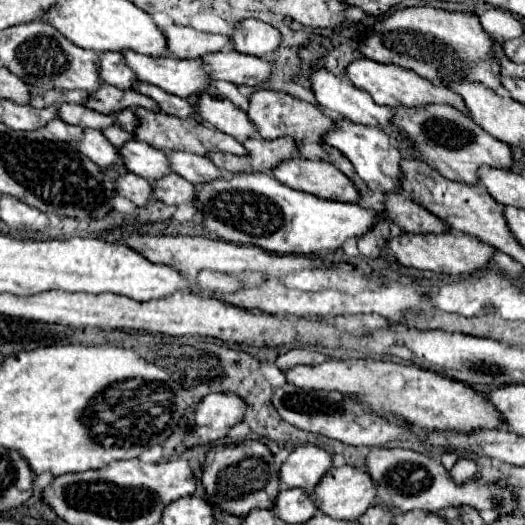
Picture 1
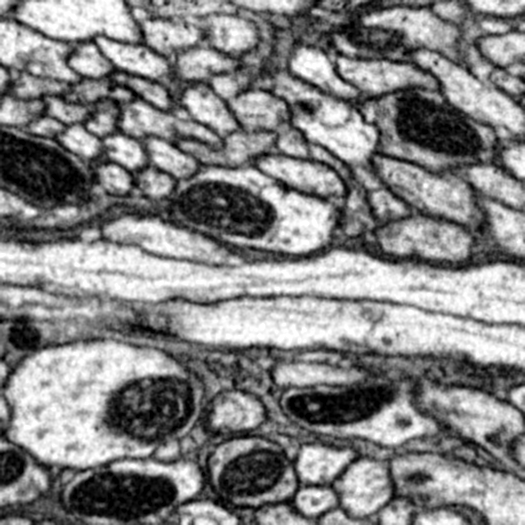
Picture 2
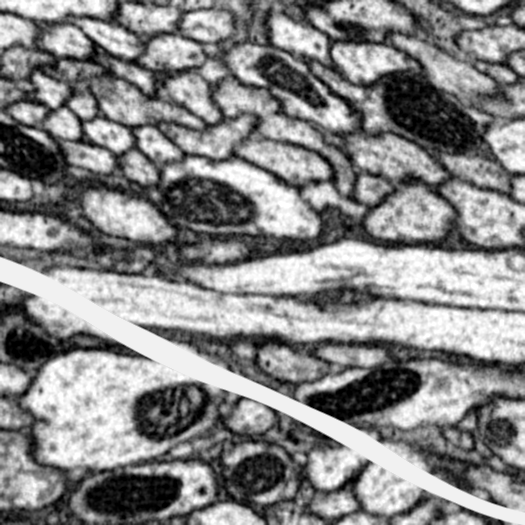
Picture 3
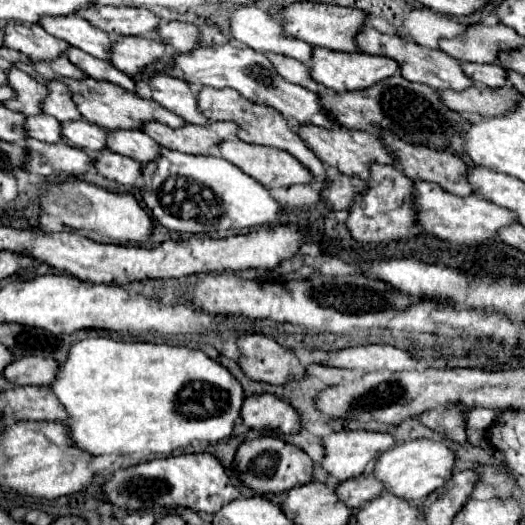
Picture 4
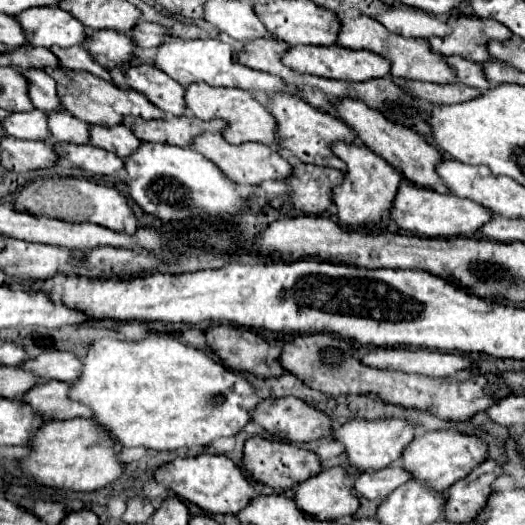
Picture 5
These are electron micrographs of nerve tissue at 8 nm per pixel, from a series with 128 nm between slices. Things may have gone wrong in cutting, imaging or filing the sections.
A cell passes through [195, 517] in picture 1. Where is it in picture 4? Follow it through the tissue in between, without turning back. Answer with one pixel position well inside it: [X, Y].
[256, 518]

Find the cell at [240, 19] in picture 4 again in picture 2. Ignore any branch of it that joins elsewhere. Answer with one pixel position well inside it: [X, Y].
[310, 64]

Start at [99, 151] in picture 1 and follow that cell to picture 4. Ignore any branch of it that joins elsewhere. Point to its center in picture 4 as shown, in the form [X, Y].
[45, 129]

